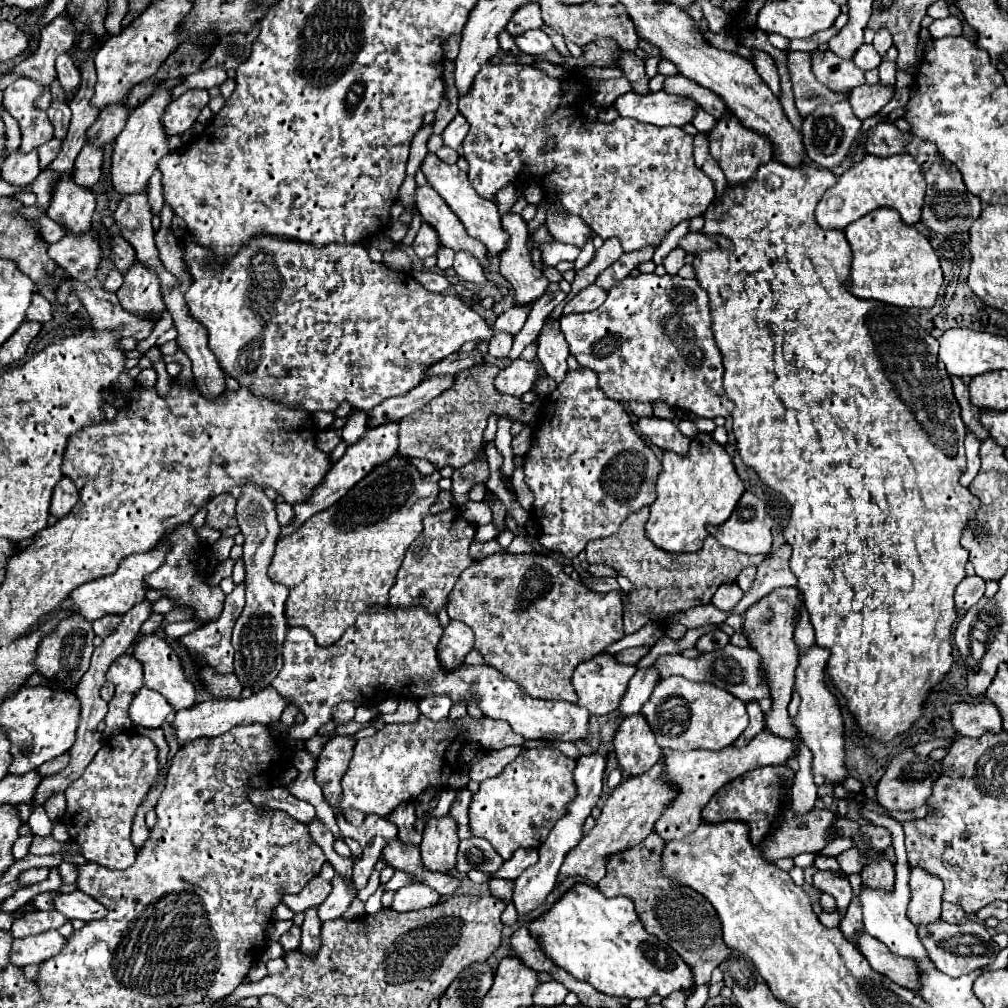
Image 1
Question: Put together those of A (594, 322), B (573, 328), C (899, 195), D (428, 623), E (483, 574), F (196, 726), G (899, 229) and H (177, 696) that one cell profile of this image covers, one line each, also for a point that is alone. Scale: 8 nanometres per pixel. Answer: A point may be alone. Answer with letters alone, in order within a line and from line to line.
A B
C
D
E
F
G
H

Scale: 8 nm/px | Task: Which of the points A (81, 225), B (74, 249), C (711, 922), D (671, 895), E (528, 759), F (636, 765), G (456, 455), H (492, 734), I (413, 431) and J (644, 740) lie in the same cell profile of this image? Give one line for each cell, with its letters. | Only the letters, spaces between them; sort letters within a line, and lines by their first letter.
A
B
C D
E
F J
G I
H

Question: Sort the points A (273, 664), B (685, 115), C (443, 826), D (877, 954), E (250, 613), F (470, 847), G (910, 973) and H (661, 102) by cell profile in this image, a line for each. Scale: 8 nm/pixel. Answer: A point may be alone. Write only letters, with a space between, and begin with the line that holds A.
A E
B H
C
D G
F

